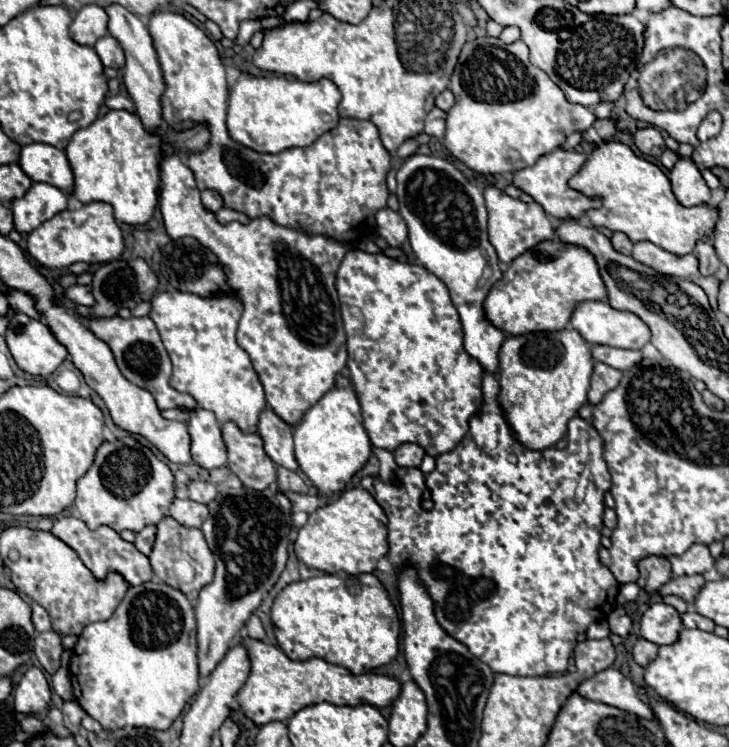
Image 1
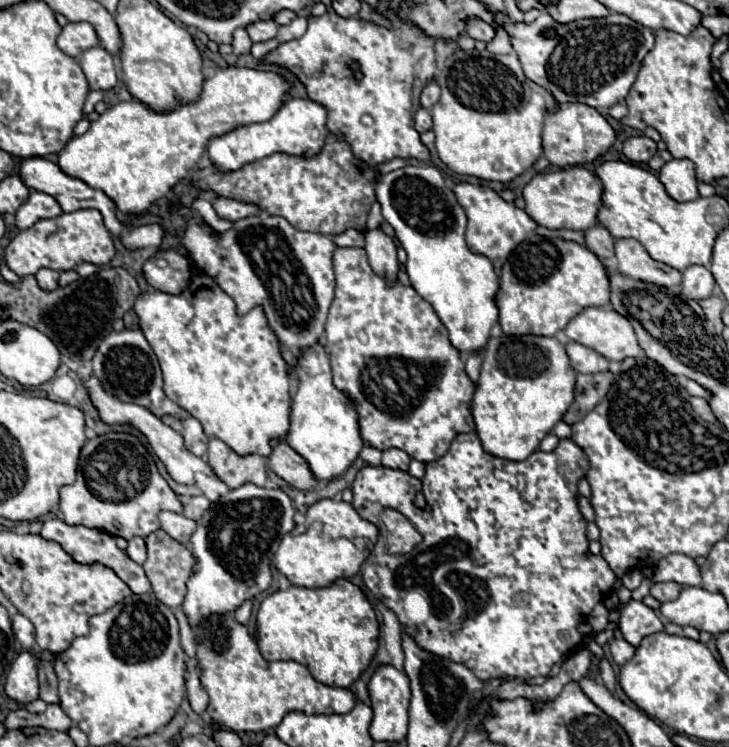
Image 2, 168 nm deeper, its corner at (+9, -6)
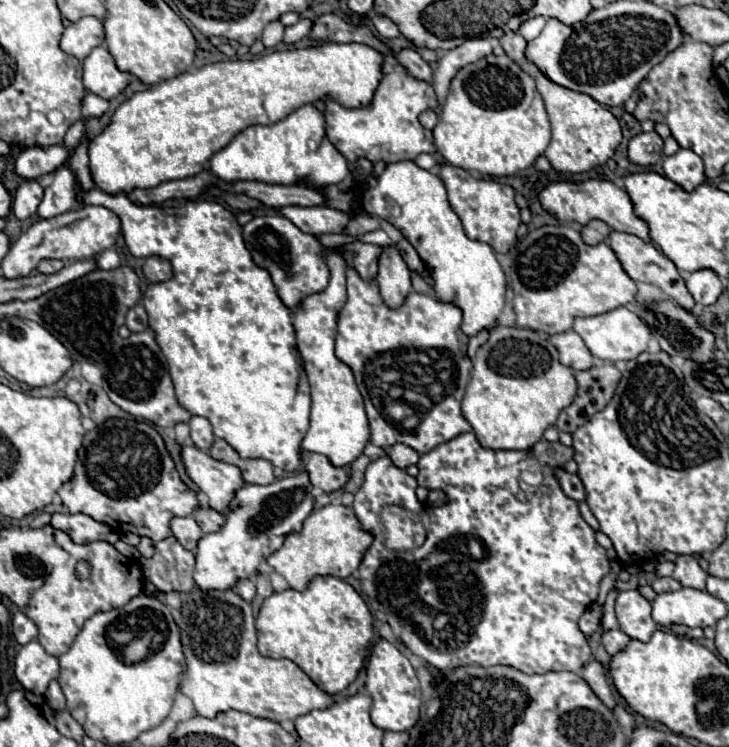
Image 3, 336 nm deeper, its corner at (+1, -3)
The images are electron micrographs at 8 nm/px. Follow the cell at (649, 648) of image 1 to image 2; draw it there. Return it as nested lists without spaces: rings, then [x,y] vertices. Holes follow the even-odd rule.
[[[615,638],[609,642],[609,650],[611,650],[611,656],[613,660],[623,666],[633,654],[635,654],[635,646],[631,646],[629,642],[625,642],[623,638]]]

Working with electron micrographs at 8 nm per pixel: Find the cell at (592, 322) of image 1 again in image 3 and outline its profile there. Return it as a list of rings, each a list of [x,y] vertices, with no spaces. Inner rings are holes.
[[[617,307],[613,311],[601,313],[601,315],[593,315],[593,317],[577,317],[573,323],[573,331],[577,331],[585,345],[591,349],[591,353],[597,359],[607,359],[607,361],[629,361],[631,357],[637,357],[639,353],[643,353],[649,345],[651,333],[649,329],[643,325],[643,321],[627,307]]]

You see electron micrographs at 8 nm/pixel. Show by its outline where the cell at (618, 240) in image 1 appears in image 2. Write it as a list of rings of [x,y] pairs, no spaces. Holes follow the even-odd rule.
[[[593,226],[593,228],[589,228],[589,230],[585,232],[585,246],[587,246],[591,252],[595,252],[595,254],[597,254],[603,262],[607,262],[607,264],[615,258],[615,254],[613,254],[613,244],[615,244],[613,236],[611,236],[609,230],[603,228],[603,226]]]

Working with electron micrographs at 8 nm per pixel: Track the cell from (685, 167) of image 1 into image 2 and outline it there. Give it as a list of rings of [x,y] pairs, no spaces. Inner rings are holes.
[[[673,158],[663,164],[659,170],[659,180],[663,182],[667,194],[677,202],[687,202],[699,198],[697,192],[697,178],[695,178],[695,164],[687,158]]]

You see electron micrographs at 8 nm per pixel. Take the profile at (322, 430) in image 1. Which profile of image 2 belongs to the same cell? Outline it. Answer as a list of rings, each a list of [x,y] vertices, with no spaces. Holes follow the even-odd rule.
[[[321,344],[305,348],[295,364],[293,402],[291,402],[291,430],[287,444],[299,452],[307,462],[317,480],[331,480],[343,476],[363,448],[359,436],[359,416],[355,404],[333,386],[329,356]]]

